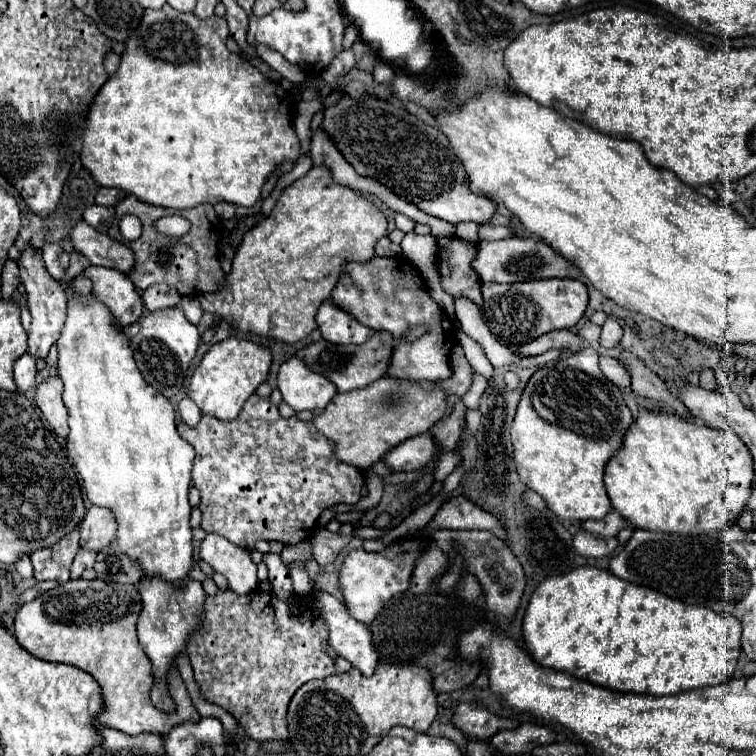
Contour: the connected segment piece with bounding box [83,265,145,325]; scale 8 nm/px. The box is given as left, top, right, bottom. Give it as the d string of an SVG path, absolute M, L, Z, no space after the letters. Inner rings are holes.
M89 267L83 271L93 281L93 293L101 303L105 303L119 325L131 325L137 321L143 311L143 299L139 289L133 285L129 275L123 275L115 269L105 267Z

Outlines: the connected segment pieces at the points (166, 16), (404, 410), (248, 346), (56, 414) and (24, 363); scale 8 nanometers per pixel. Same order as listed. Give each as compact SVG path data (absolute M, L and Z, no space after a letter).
M163 5L159 11L147 9L143 15L143 21L129 37L127 51L121 57L121 65L113 77L107 79L107 83L101 87L101 93L95 97L93 109L89 111L87 117L87 127L83 133L83 153L81 153L81 163L91 171L93 179L103 185L103 187L117 187L127 193L137 195L141 201L151 203L151 205L161 205L161 207L171 207L171 209L187 209L195 207L201 203L219 203L227 201L233 205L241 207L253 207L261 195L263 186L267 182L269 175L285 161L297 161L301 155L301 143L293 127L293 115L291 115L291 103L287 109L287 91L279 83L271 83L265 79L249 61L239 57L237 53L231 53L227 49L227 37L229 37L229 27L227 21L221 17L209 17L209 19L199 19L195 13L181 13L169 5Z
M381 377L365 389L337 393L313 423L319 433L325 433L337 445L337 459L359 469L369 469L405 439L429 431L445 415L445 409L447 393L441 387L427 391L415 381Z
M227 337L211 345L211 349L203 355L193 373L189 397L199 405L203 413L209 413L221 421L231 421L239 415L243 403L253 395L253 391L267 379L269 367L271 351L267 347L249 339Z
M57 375L45 377L37 385L35 403L41 409L41 413L45 415L45 419L49 421L49 425L53 427L53 431L59 437L67 437L67 433L69 433L67 409L65 409L65 403L61 401L61 393L63 393L63 381L61 381L61 377L57 377Z
M31 353L21 355L21 357L17 359L17 363L15 363L15 381L17 381L19 391L29 391L29 389L33 389L35 377L37 377L35 357L31 357Z

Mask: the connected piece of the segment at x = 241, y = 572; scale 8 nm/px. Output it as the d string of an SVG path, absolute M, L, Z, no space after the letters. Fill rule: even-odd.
M209 533L201 541L199 555L213 567L213 571L219 571L227 577L229 587L235 593L245 595L257 589L257 565L251 561L249 551L229 543L223 535Z

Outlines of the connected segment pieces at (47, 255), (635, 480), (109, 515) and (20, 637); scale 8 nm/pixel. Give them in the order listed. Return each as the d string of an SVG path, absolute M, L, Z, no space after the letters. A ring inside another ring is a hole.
M47 243L41 251L43 251L43 263L45 263L47 273L55 281L63 281L65 279L65 271L69 267L69 255L61 249L59 243Z
M641 411L637 421L629 427L623 449L605 467L605 487L615 511L621 513L633 527L679 533L687 537L695 535L723 535L723 531L737 523L741 511L747 505L755 483L753 457L745 443L733 431L701 427L693 421L685 421L677 415L663 415L653 411Z
M93 505L81 523L81 547L103 551L115 541L115 531L117 519L113 511Z
M77 579L45 591L43 603L41 597L25 603L15 615L15 637L19 645L25 647L31 655L51 663L73 665L97 679L105 699L105 709L97 717L101 725L119 729L129 735L167 735L175 725L181 725L185 721L197 723L201 715L191 701L177 667L171 669L171 685L175 685L175 693L171 693L171 697L175 711L165 713L151 703L155 677L151 661L137 641L135 629L139 613L141 595L135 585L121 587L117 583L99 579Z

